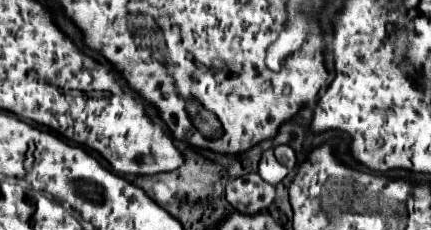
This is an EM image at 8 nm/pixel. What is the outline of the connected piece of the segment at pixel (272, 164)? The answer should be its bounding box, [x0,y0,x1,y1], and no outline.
[258,149,289,185]

